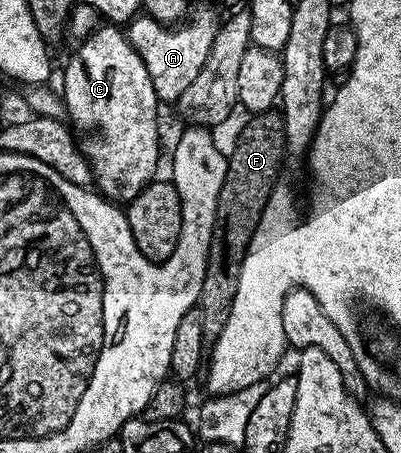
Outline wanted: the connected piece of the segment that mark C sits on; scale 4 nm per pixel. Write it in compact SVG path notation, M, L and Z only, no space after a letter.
M102 24L90 37L77 43L78 51L70 58L66 66L66 75L62 78L61 97L69 121L82 130L95 130L98 138L90 138L84 145L86 161L94 173L93 185L97 193L115 204L128 204L147 186L155 181L158 170L158 109L160 103L156 88L152 88L152 76L144 68L144 60L132 48L129 37L122 34L117 25Z

